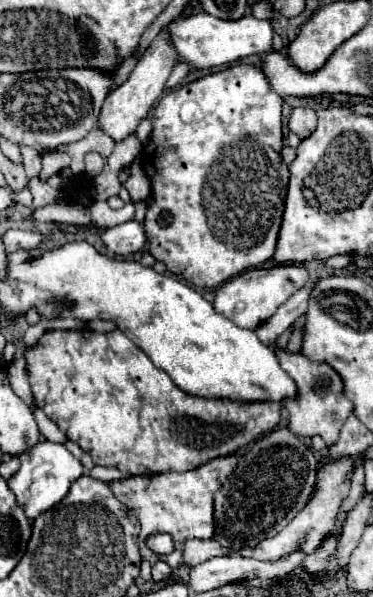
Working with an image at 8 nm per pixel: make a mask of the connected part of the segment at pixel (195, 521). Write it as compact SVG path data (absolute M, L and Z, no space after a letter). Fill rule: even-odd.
M223 456L187 472L165 472L165 474L155 474L155 478L147 478L147 474L143 474L143 476L131 476L131 478L109 482L111 490L115 492L115 498L119 498L129 510L133 510L135 518L141 522L141 534L137 540L141 556L151 564L163 560L169 566L179 568L185 564L183 542L187 538L213 538L215 534L213 496L219 490L219 486L223 486L227 476L235 470L235 466L237 466L235 456ZM157 532L169 532L173 536L175 540L173 554L157 556L145 546L145 538Z

